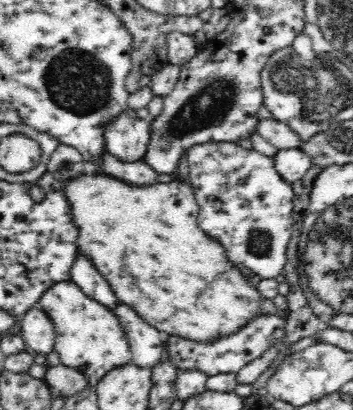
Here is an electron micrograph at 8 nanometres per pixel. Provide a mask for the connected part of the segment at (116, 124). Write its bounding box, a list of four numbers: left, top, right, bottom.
[105,110,151,163]

